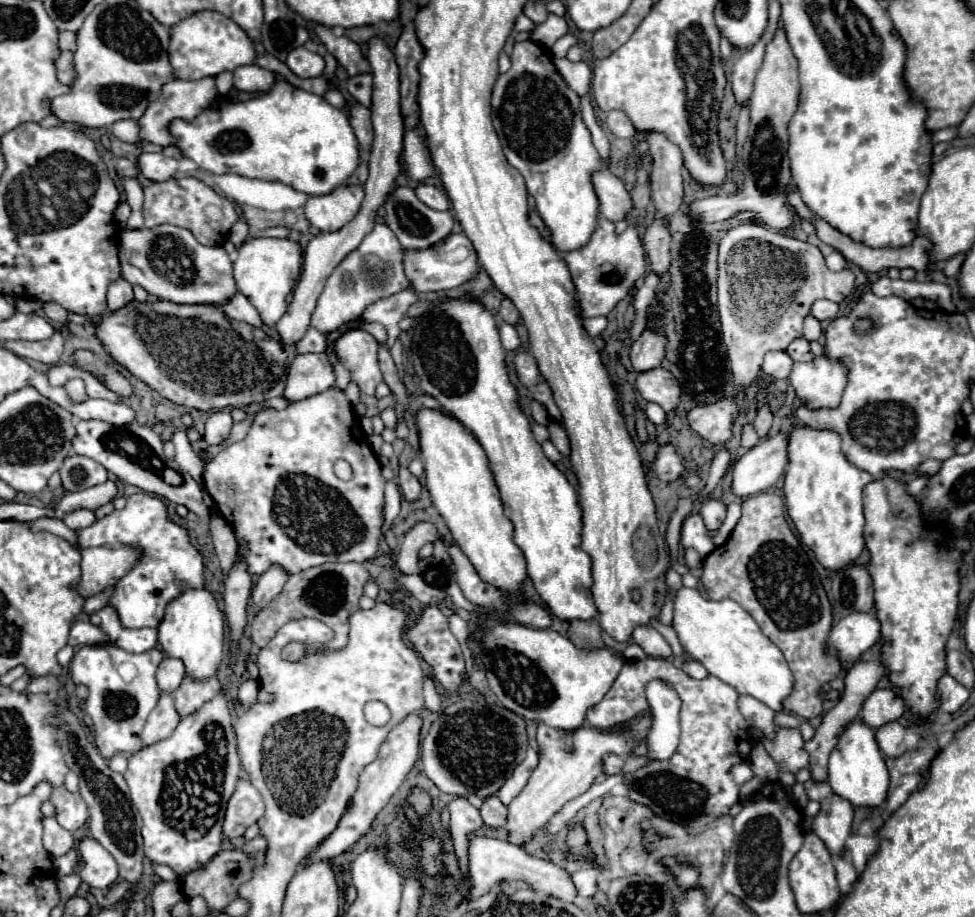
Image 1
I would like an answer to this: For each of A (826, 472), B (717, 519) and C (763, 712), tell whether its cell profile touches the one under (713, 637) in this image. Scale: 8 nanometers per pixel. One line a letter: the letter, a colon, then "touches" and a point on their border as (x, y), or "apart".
A: apart
B: apart
C: touches (759, 700)

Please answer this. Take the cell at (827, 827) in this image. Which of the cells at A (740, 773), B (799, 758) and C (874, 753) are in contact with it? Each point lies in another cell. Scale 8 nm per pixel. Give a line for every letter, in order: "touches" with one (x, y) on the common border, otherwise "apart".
A: apart
B: apart
C: touches (844, 797)

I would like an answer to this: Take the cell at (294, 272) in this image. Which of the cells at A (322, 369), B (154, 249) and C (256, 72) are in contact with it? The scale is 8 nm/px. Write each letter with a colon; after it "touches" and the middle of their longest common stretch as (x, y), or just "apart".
A: apart
B: touches (233, 276)
C: apart

